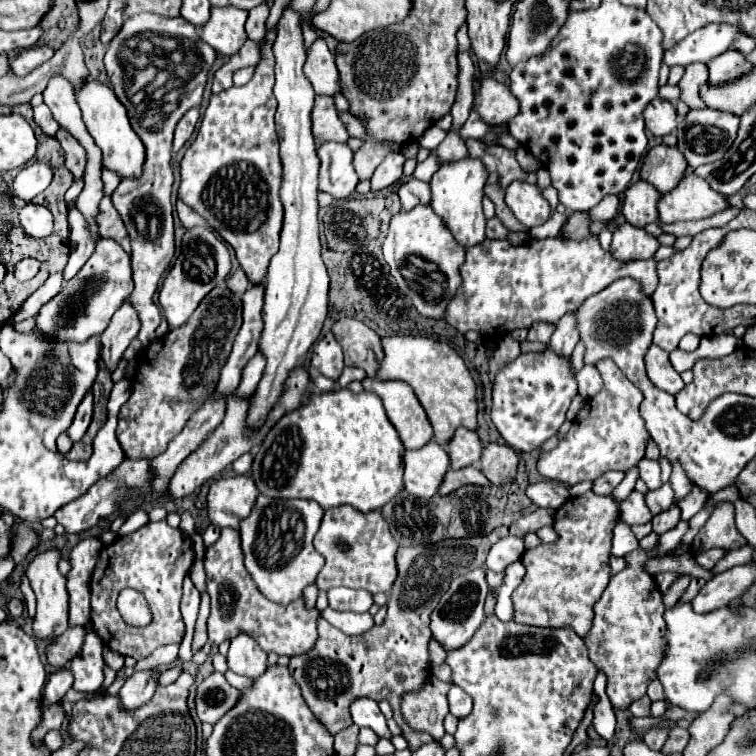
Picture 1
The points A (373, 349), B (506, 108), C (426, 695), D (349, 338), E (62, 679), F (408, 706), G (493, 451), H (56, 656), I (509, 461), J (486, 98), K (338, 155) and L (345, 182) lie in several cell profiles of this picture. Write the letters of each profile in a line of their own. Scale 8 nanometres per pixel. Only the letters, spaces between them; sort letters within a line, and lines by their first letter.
A D
B J
C F
E
G I
H
K L

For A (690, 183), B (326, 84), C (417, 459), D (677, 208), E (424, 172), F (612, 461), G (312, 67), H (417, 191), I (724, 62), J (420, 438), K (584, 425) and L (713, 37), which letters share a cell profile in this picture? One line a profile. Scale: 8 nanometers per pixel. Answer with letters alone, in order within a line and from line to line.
A D
B G
C
E
F K
H
I
J
L

